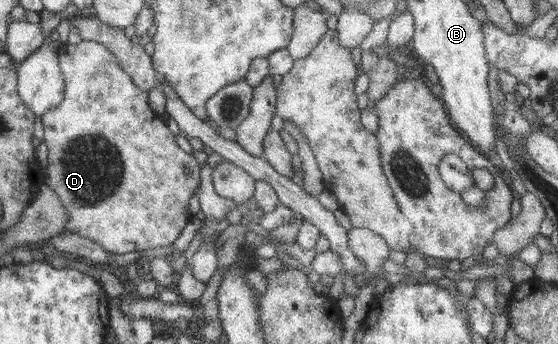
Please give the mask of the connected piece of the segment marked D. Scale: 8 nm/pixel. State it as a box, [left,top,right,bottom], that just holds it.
[42,40,201,254]

